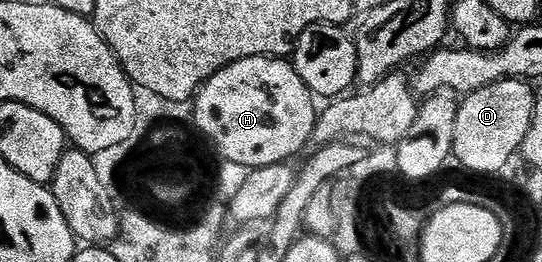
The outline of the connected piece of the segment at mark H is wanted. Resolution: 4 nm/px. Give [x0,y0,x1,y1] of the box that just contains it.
[192,55,319,169]

